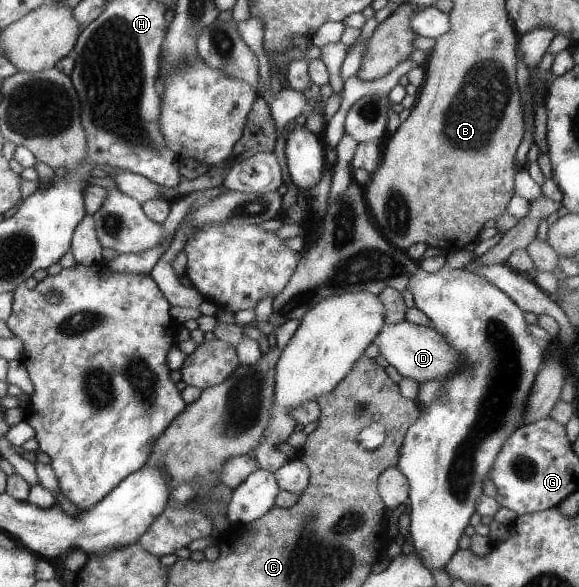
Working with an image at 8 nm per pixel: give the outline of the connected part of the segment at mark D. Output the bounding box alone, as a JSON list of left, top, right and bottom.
[375,320,459,383]

